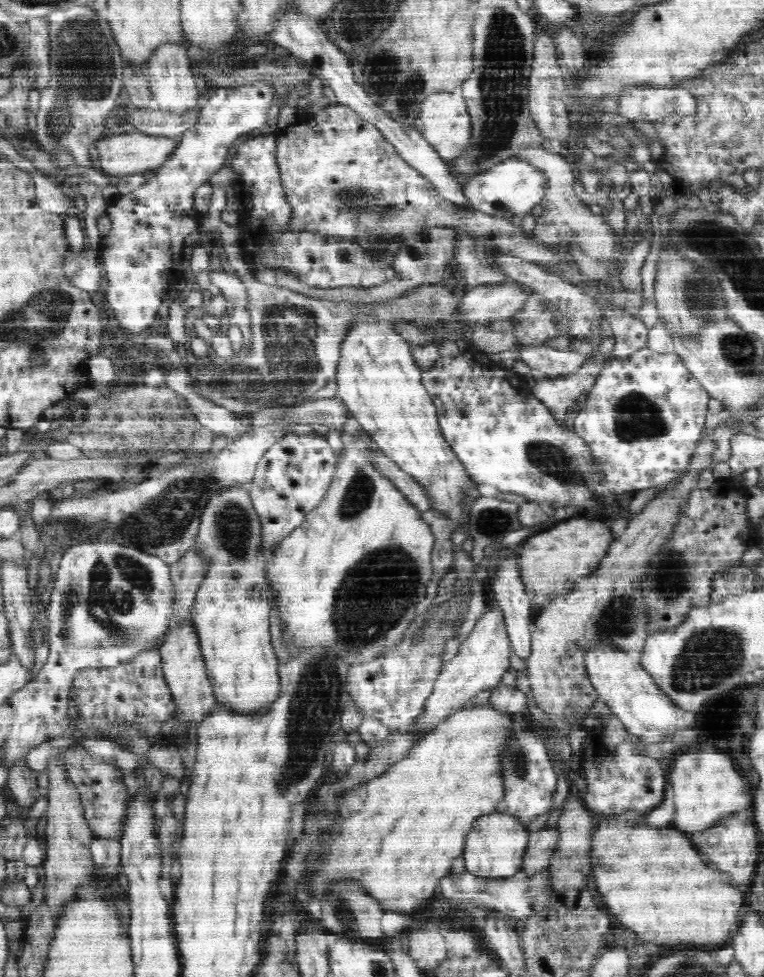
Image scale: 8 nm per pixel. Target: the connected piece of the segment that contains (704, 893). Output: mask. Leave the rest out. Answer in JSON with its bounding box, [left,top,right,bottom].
[591,819,746,948]

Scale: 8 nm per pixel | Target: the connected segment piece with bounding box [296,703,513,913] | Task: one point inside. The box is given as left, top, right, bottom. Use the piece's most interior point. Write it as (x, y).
(396, 834)

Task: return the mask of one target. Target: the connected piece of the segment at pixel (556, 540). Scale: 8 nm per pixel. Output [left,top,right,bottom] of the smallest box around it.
[517,515,617,595]

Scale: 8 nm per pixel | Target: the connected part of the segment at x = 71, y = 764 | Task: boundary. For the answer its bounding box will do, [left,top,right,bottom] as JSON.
[65,746,128,840]

